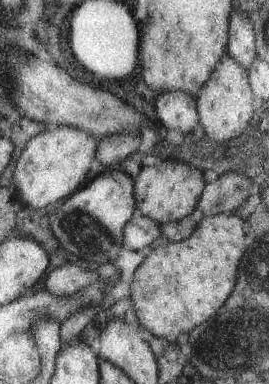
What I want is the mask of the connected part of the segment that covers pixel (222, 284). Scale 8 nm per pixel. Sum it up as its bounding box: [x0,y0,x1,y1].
[128,214,246,343]

